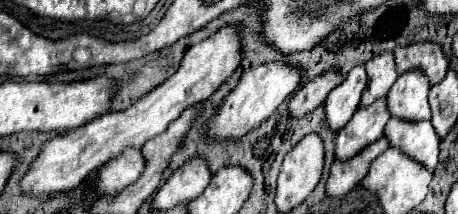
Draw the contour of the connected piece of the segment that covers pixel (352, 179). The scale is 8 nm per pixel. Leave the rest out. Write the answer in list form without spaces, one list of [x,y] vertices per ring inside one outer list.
[[[382,136],[376,142],[368,144],[362,152],[358,152],[350,160],[334,160],[334,164],[330,168],[330,178],[326,182],[328,196],[332,196],[332,198],[344,196],[354,186],[358,186],[364,180],[364,176],[368,174],[372,160],[378,158],[382,152],[386,152],[388,146],[390,146],[388,138]]]

